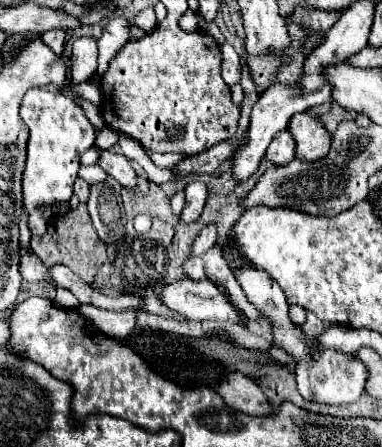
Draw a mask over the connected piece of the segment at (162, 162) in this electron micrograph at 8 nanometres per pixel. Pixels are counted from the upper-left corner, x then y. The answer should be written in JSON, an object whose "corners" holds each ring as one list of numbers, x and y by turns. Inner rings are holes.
{"corners":[[144,148,144,152,150,156,150,160,158,168,172,168,176,162,180,162,182,158,186,158,186,154,158,154,158,152,152,152,148,148]]}

